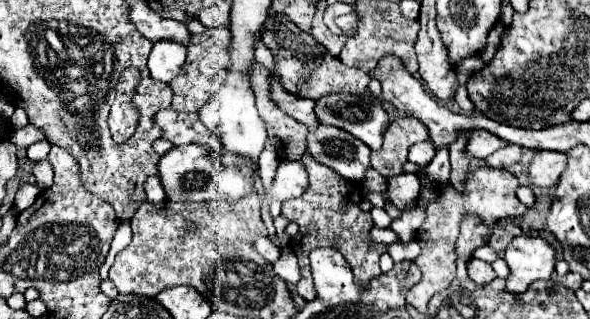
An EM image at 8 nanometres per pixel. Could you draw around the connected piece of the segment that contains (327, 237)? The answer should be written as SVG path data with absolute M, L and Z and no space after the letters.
M305 155L303 161L305 161L307 173L309 173L309 187L305 189L305 193L301 197L289 199L289 203L283 203L283 215L289 221L295 221L299 225L299 235L291 239L291 251L297 255L301 273L303 273L303 279L297 283L297 293L303 299L313 301L315 285L313 285L311 271L309 271L311 249L335 247L339 253L345 255L357 281L367 283L369 279L373 279L381 273L379 257L383 253L387 253L387 245L375 243L369 235L369 231L373 227L373 219L371 219L371 213L365 213L359 207L359 203L363 201L359 187L355 183L349 183L341 175L337 175L337 171L333 171L331 167L317 163L311 155Z

